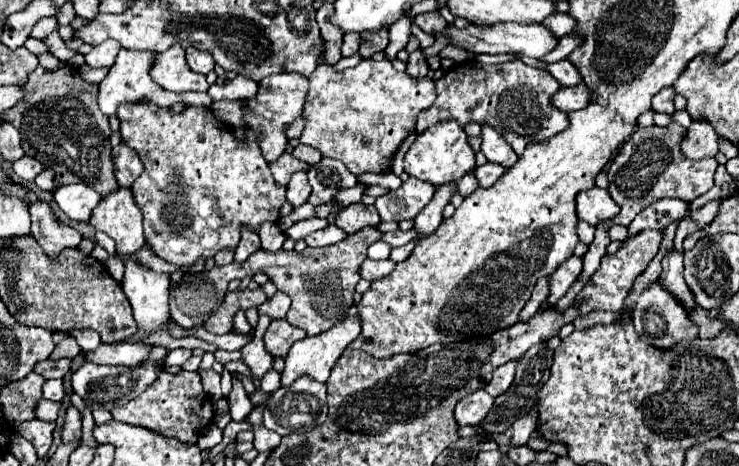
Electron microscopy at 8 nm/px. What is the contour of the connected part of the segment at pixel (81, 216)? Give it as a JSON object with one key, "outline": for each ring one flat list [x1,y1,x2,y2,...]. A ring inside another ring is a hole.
{"outline":[[69,184,61,186,53,194,57,206,75,222,87,222,91,218,91,210,99,204,101,196,87,184]]}

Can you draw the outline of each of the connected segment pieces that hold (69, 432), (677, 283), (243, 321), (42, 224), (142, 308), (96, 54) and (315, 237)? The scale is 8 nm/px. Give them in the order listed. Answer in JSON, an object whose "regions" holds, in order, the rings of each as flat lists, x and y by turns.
{"regions":[[[69,406,67,412,65,412,61,438,63,438,63,442,81,440,81,412,75,406]],[[671,248,665,258,661,260,661,266,663,266,663,272,661,272,661,284,679,300,685,304,687,312,691,314,693,312,693,306,695,306,695,298,691,294,691,290,687,288,685,280,683,280,683,252]],[[240,310,234,317,232,332,236,334,248,333,252,330,246,316,245,311]],[[39,200,31,204,29,212,31,212,31,236,35,236,35,240,45,250,47,256,57,258,63,248,81,244,83,236,75,228,57,222,47,202]],[[117,254,125,264,125,278,121,282,123,292,127,294,133,316,139,324,139,332,155,332,165,328,169,316,169,274,157,274,133,260,129,254]],[[105,40,103,44,97,44,87,56,85,56,85,62,91,66,91,68,109,68,113,62,115,62,115,56,119,52,119,44,115,44,115,40]],[[331,224,329,228,325,230,319,230,319,232,311,232,309,236,305,236,305,244,309,248,321,248,321,246,329,246,329,244,335,244,339,240,343,240,347,234,343,234,341,228,337,228,335,224]]]}

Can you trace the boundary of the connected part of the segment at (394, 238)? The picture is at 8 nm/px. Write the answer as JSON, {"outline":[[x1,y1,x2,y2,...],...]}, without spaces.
{"outline":[[411,228,411,230,387,232,387,234,383,234,383,240,387,240,391,246,405,246,405,244,409,244,413,240,419,240,419,236,423,236,423,234,419,234,415,228]]}

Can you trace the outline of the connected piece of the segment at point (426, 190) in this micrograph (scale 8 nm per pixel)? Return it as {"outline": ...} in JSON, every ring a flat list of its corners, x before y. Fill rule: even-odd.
{"outline":[[409,178,401,184,401,188,391,190,385,196,379,196,375,202,375,208,381,216,381,222,391,220,409,220,415,218,423,206,433,198,435,186,421,182,417,178]]}

